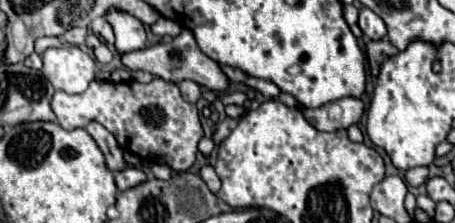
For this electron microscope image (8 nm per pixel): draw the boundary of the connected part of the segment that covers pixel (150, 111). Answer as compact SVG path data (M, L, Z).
M154 78L150 84L140 84L134 80L120 84L92 80L82 94L66 94L58 90L52 96L50 106L56 114L56 122L64 130L86 128L92 120L96 120L114 134L122 150L132 152L152 164L168 164L176 172L188 170L194 164L198 140L204 136L196 104L186 102L178 86L162 78Z

